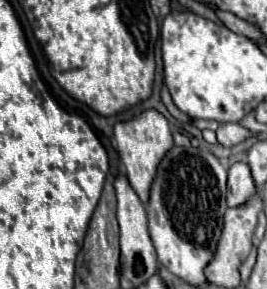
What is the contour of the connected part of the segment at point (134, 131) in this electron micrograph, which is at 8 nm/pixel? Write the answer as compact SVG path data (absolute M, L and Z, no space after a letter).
M150 109L150 111L144 111L142 115L134 117L132 121L116 123L116 127L114 127L114 139L118 143L120 161L126 167L126 177L128 177L132 189L136 191L136 195L140 197L140 201L146 203L150 199L150 185L154 181L154 173L158 169L158 161L162 161L162 157L174 145L168 121L164 119L164 115L160 115L158 111Z

